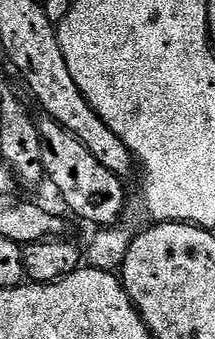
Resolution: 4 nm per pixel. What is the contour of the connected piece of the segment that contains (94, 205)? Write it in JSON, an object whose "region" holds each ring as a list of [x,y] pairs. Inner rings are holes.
{"region":[[[42,115],[37,120],[41,135],[41,161],[45,167],[48,183],[57,187],[65,204],[81,220],[90,220],[97,226],[113,226],[125,212],[125,188],[122,177],[117,176],[107,166],[99,166],[99,161],[91,155],[91,150],[67,131],[62,124],[50,116]]]}

